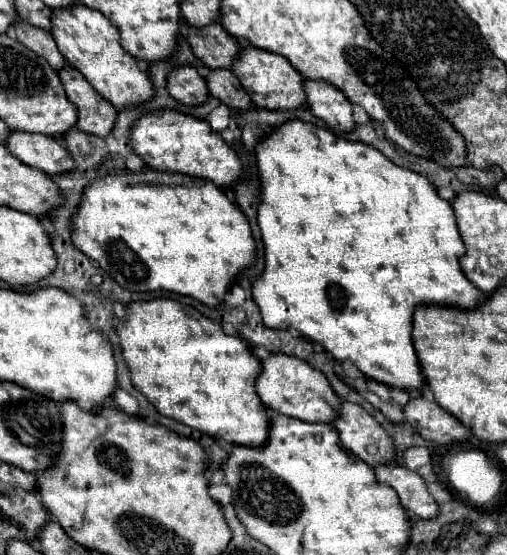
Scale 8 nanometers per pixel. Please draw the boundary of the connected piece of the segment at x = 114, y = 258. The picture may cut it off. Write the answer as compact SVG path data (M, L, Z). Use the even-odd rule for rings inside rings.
M153 170L143 174L105 174L89 182L83 188L81 202L71 216L71 240L73 246L77 246L127 290L169 290L191 296L207 306L219 306L233 278L255 258L255 242L245 214L213 182L181 174L165 180L161 172Z

